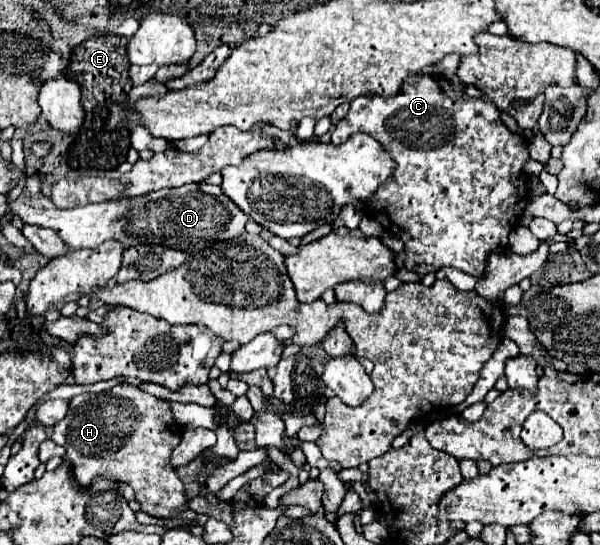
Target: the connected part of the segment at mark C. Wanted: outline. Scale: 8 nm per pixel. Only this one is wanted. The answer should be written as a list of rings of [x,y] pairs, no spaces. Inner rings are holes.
[[[409,76],[401,92],[393,98],[355,98],[349,114],[335,126],[331,144],[339,146],[355,132],[371,134],[397,162],[395,174],[381,184],[365,212],[379,222],[381,212],[387,214],[389,230],[405,242],[407,270],[425,276],[443,266],[453,266],[471,276],[481,276],[489,254],[507,250],[507,236],[519,224],[531,198],[529,176],[523,170],[529,160],[529,150],[527,140],[501,122],[501,112],[487,94],[479,98],[445,98],[433,76]]]

